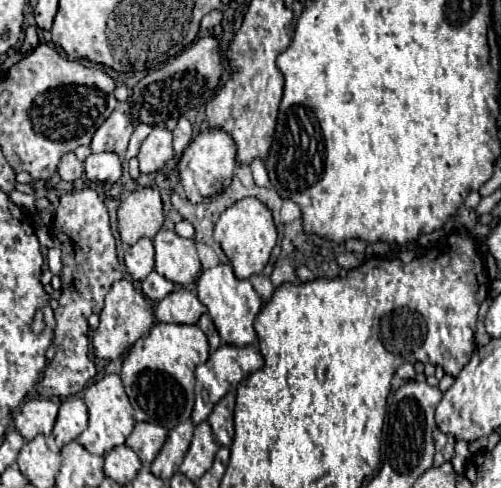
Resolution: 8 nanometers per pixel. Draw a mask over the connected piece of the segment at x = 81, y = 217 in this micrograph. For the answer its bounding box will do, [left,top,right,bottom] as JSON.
[37,188,125,398]

